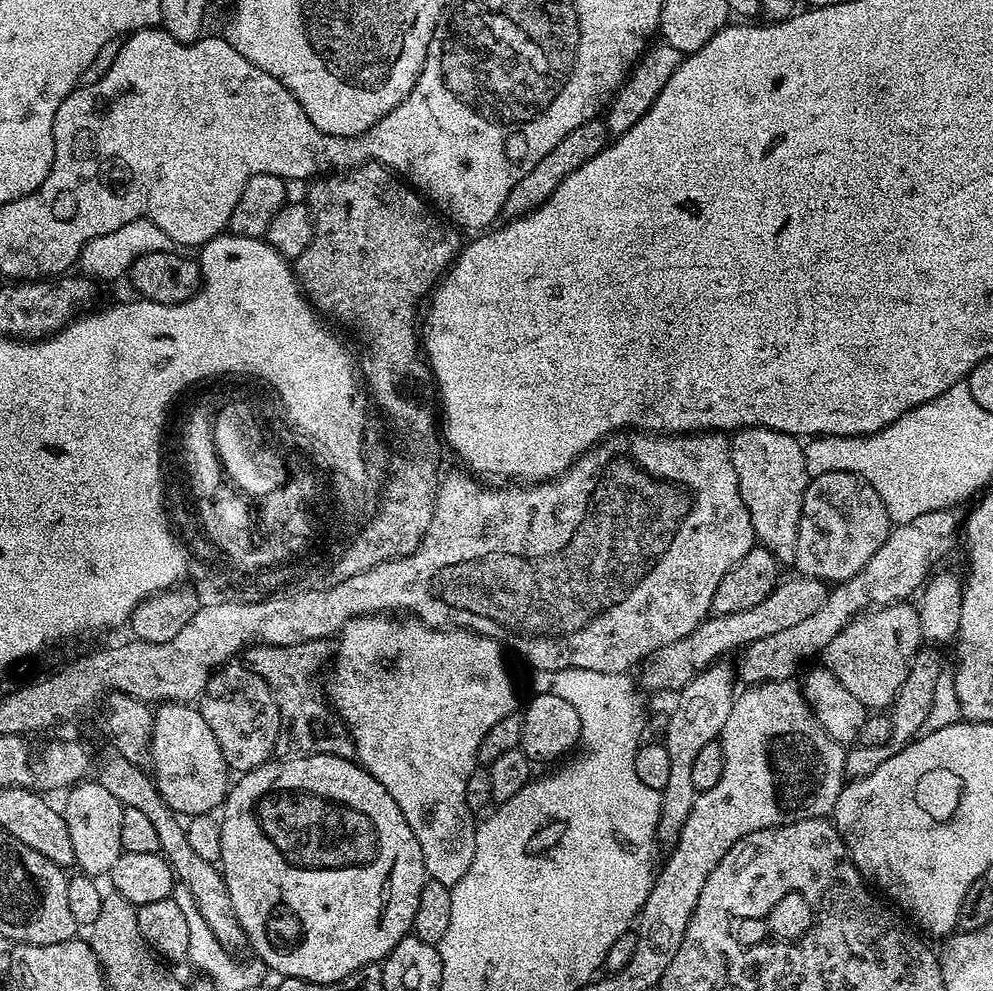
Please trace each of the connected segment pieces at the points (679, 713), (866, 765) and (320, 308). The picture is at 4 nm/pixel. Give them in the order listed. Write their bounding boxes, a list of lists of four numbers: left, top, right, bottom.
[[656,660,736,846],[844,650,942,779],[294,162,462,584]]

